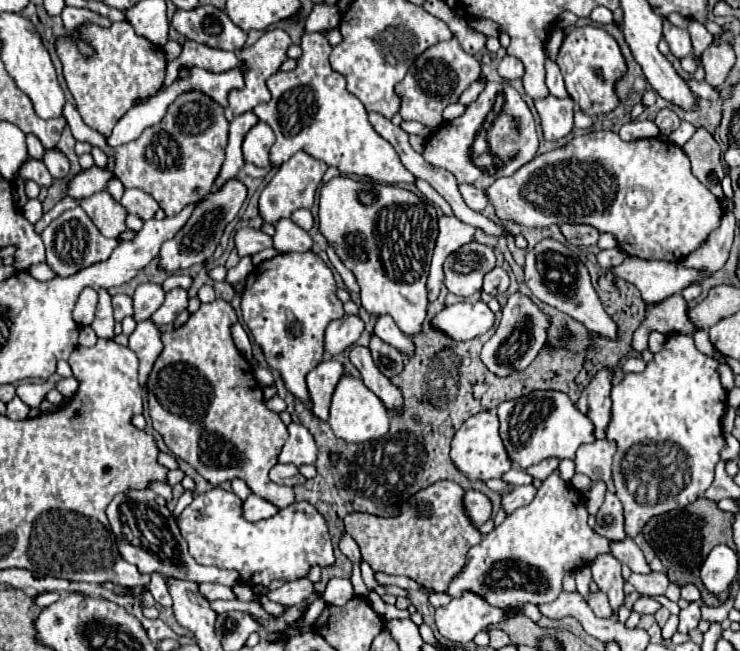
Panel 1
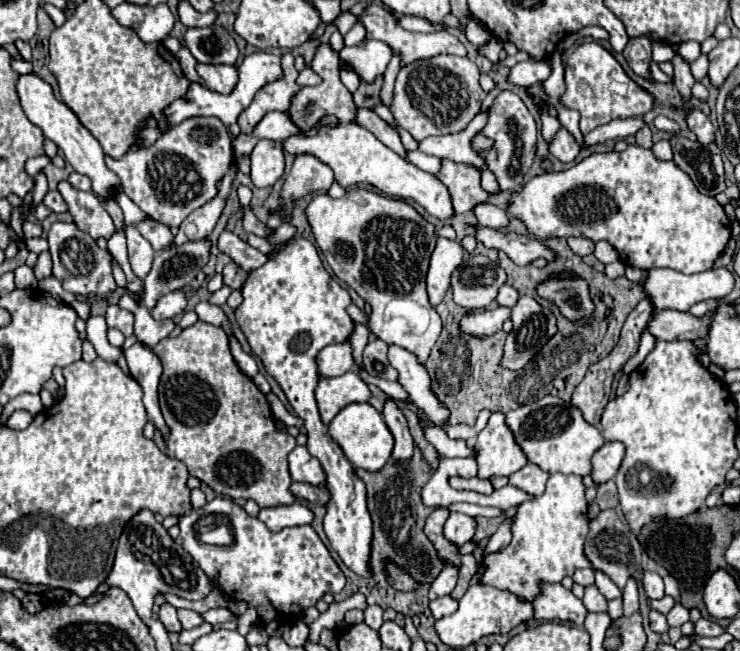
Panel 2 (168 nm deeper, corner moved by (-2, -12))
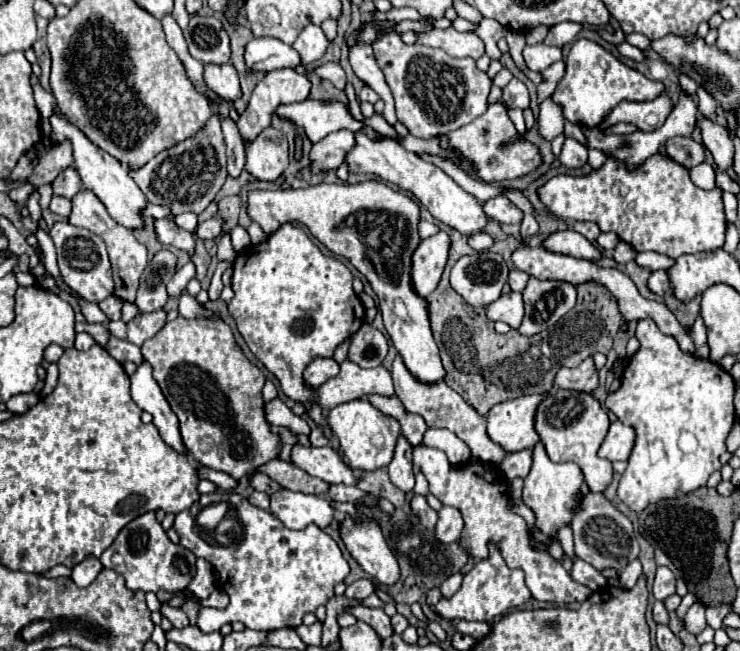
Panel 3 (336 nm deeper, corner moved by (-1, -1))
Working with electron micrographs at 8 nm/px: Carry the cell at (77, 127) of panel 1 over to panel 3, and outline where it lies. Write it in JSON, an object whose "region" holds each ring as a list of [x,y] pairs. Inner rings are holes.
{"region":[[[213,115],[209,119],[209,125],[205,125],[205,129],[197,133],[197,137],[191,137],[189,141],[183,141],[181,145],[175,145],[165,153],[159,153],[137,173],[129,173],[137,181],[149,203],[165,205],[173,211],[173,215],[179,215],[185,211],[201,213],[215,199],[227,177],[225,165],[225,141],[221,137],[221,125],[217,125],[217,117]]]}

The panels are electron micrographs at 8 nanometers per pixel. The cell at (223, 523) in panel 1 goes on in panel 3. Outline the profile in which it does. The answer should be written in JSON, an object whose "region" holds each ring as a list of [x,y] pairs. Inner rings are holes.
{"region":[[[235,493],[211,495],[211,503],[219,503],[219,501],[227,501],[227,503],[235,505],[237,519],[243,525],[243,533],[241,533],[239,541],[235,541],[231,545],[209,543],[197,531],[197,521],[189,509],[181,511],[175,519],[175,525],[173,525],[175,531],[179,533],[181,545],[185,549],[189,549],[191,553],[195,553],[195,557],[205,559],[215,567],[217,579],[221,583],[219,589],[223,589],[229,595],[229,605],[225,609],[203,609],[207,613],[203,613],[203,617],[197,617],[197,627],[203,633],[219,631],[225,623],[233,623],[233,621],[241,621],[247,629],[257,629],[257,631],[273,631],[279,627],[293,627],[295,629],[303,623],[303,615],[315,613],[315,609],[319,605],[325,605],[327,599],[333,597],[333,587],[349,575],[349,563],[345,561],[339,545],[323,529],[317,529],[317,525],[309,525],[303,531],[287,529],[273,513],[253,507],[245,497],[239,497]]]}

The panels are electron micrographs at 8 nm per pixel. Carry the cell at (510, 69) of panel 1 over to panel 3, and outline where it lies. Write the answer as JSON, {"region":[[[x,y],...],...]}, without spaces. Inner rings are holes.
{"region":[[[537,43],[537,45],[527,45],[523,49],[523,57],[525,57],[525,63],[529,65],[529,69],[543,71],[551,63],[559,61],[563,55],[561,55],[561,47],[547,47],[543,43]]]}

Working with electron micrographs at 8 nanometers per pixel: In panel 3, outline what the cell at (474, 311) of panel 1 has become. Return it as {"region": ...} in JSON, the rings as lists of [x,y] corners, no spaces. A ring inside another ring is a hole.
{"region":[[[503,293],[493,305],[487,309],[487,317],[491,321],[505,321],[511,329],[519,329],[523,319],[523,299],[521,293]]]}

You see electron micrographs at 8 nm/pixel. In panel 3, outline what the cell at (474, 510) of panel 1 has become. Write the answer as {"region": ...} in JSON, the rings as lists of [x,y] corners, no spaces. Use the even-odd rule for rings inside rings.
{"region":[[[441,507],[441,511],[437,513],[439,521],[435,525],[435,535],[439,541],[443,543],[453,543],[457,541],[457,537],[461,535],[461,513],[457,513],[457,509],[453,507]]]}

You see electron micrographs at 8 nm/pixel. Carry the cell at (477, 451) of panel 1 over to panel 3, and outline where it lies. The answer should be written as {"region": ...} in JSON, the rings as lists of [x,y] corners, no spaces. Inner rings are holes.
{"region":[[[547,393],[523,395],[495,405],[487,413],[487,433],[491,441],[499,443],[505,453],[517,449],[533,449],[539,439],[535,431],[535,413]]]}

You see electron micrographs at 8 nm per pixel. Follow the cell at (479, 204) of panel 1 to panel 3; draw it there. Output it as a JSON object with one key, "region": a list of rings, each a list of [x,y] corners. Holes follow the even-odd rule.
{"region":[[[507,197],[489,199],[483,205],[483,209],[489,219],[495,219],[499,223],[521,223],[521,219],[523,219],[523,211],[519,207],[515,207]]]}

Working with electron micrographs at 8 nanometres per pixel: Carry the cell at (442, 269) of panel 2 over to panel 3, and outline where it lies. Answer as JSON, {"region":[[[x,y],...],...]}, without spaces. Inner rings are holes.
{"region":[[[439,231],[427,237],[411,255],[411,285],[419,297],[435,291],[449,255],[449,235]]]}

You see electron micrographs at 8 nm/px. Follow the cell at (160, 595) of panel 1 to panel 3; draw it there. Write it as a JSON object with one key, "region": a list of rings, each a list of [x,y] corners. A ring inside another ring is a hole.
{"region":[[[163,605],[161,607],[161,615],[165,615],[171,623],[173,623],[173,627],[187,627],[189,625],[189,619],[187,619],[187,615],[181,611],[181,609],[175,609],[175,607],[169,607],[169,605]]]}

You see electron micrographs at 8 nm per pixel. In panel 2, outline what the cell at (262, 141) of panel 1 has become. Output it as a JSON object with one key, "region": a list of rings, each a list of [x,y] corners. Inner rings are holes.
{"region":[[[260,140],[252,154],[252,182],[258,188],[270,188],[284,174],[284,152],[282,144],[274,140]]]}

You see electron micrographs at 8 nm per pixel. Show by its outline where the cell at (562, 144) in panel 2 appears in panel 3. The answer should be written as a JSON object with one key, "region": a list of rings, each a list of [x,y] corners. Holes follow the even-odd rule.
{"region":[[[565,139],[559,161],[567,169],[579,169],[579,167],[583,167],[587,163],[587,147],[583,147],[581,143],[577,143],[573,139]]]}

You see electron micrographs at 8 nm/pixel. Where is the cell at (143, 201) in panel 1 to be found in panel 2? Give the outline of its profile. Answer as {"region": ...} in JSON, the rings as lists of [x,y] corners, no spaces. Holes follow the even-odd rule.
{"region":[[[146,216],[144,220],[140,220],[140,222],[136,224],[136,228],[138,228],[138,232],[154,246],[156,252],[168,248],[168,246],[170,246],[170,240],[174,238],[168,226],[160,224],[160,222],[156,222],[156,220],[148,218],[148,216]]]}

